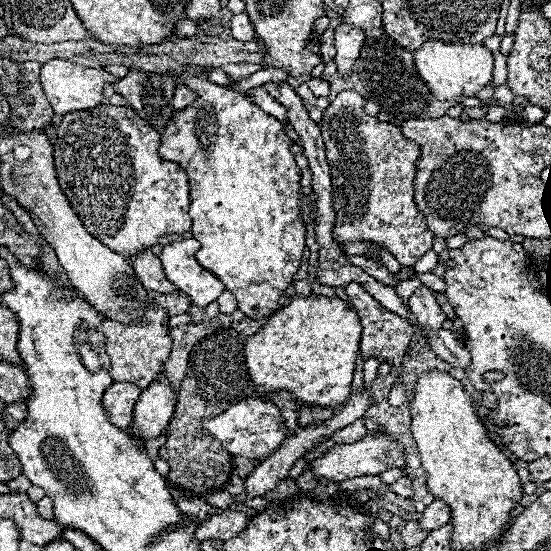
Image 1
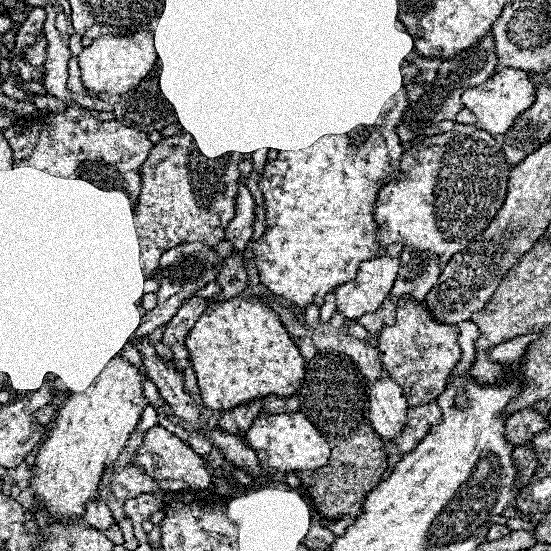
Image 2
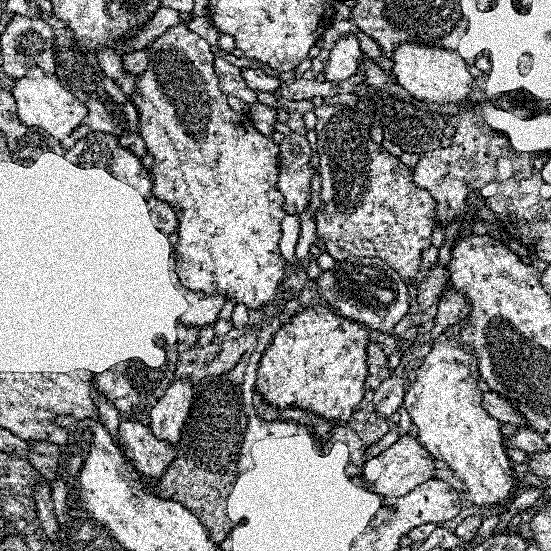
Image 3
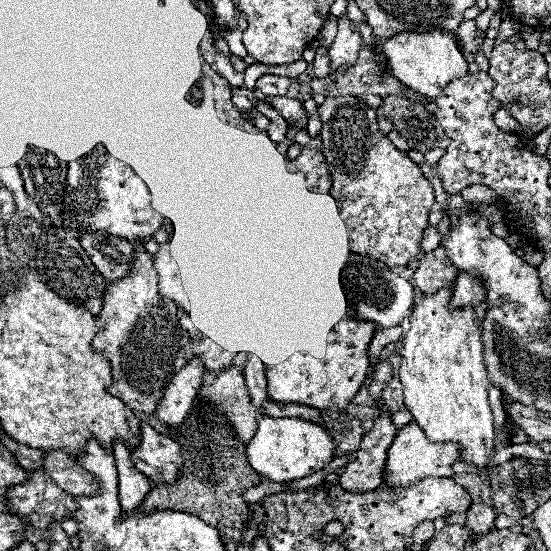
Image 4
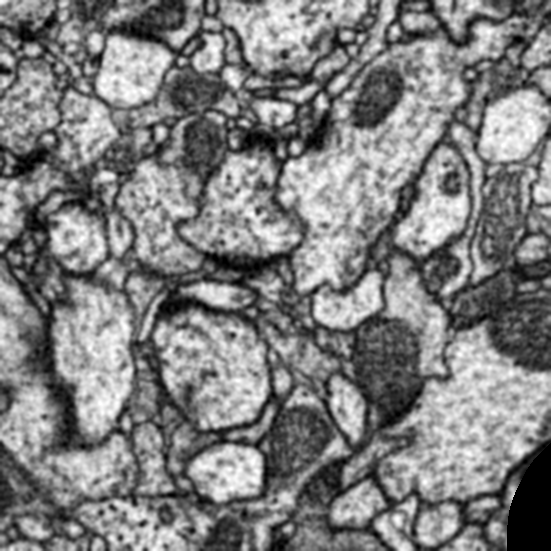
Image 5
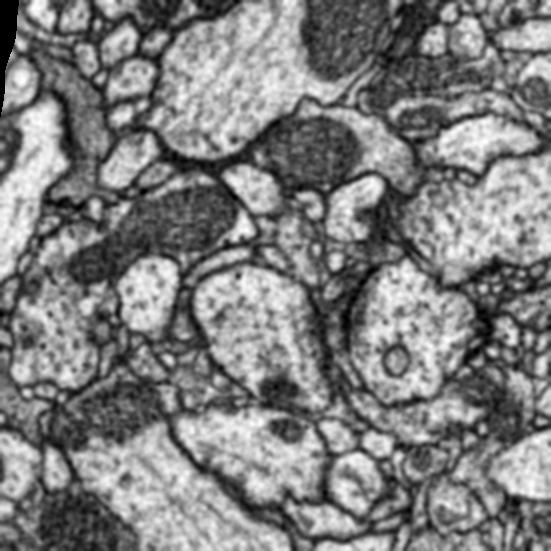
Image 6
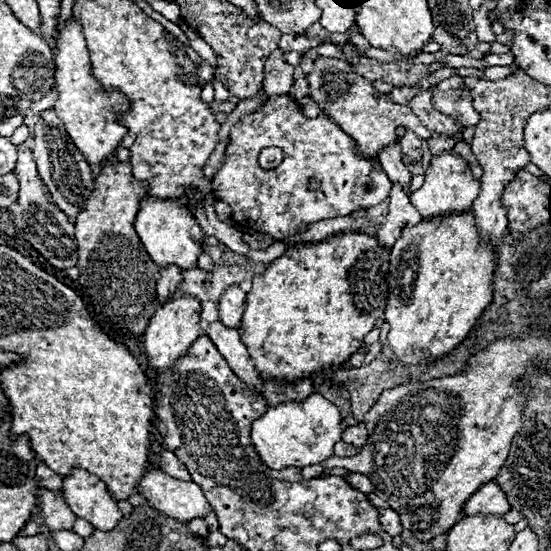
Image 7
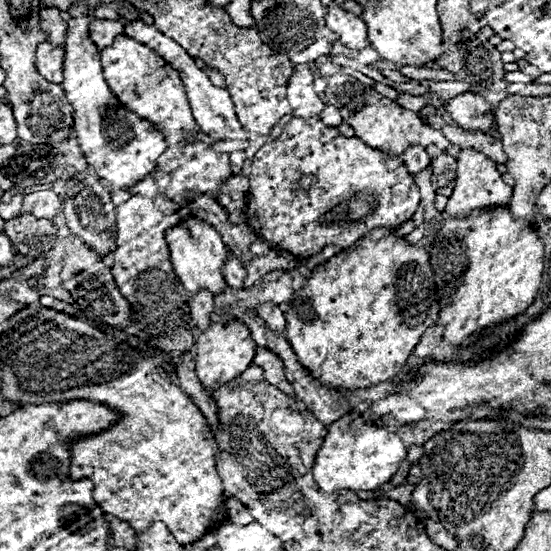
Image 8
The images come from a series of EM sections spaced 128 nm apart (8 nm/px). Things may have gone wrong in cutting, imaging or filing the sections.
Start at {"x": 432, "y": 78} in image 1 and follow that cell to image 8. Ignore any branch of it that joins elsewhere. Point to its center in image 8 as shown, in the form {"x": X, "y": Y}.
{"x": 403, "y": 22}

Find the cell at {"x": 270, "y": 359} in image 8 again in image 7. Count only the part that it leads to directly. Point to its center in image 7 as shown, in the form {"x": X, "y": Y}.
{"x": 228, "y": 341}

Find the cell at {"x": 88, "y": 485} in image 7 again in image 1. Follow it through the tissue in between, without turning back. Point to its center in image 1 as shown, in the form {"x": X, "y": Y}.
{"x": 2, "y": 380}

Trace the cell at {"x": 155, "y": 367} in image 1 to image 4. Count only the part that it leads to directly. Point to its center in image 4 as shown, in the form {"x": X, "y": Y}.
{"x": 140, "y": 332}

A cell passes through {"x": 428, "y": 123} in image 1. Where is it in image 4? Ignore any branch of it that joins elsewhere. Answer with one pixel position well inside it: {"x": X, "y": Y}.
{"x": 480, "y": 153}

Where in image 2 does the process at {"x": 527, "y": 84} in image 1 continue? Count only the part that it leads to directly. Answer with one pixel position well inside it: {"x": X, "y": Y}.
{"x": 35, "y": 54}

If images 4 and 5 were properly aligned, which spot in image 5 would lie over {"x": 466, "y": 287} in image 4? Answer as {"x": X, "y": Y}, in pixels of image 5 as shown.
{"x": 74, "y": 304}

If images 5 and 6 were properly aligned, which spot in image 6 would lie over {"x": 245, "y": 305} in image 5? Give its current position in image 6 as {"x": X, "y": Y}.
{"x": 313, "y": 304}

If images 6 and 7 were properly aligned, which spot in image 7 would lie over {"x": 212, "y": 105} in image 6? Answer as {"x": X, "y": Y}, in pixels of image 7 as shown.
{"x": 88, "y": 404}

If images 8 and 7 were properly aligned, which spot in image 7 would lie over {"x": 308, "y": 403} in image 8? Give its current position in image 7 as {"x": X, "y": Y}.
{"x": 260, "y": 373}

